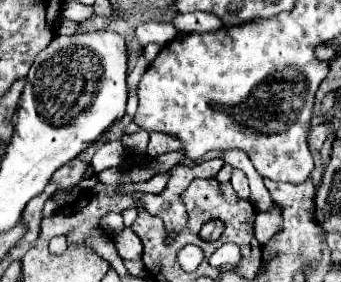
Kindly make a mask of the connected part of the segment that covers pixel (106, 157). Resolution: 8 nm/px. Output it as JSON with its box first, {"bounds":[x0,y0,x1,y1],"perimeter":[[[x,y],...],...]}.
{"bounds":[88,141,124,177],"perimeter":[[[108,141],[108,143],[104,143],[96,151],[94,159],[88,165],[88,177],[94,177],[94,175],[98,175],[100,171],[104,171],[108,167],[120,165],[122,159],[124,159],[124,147],[122,147],[120,141]]]}

